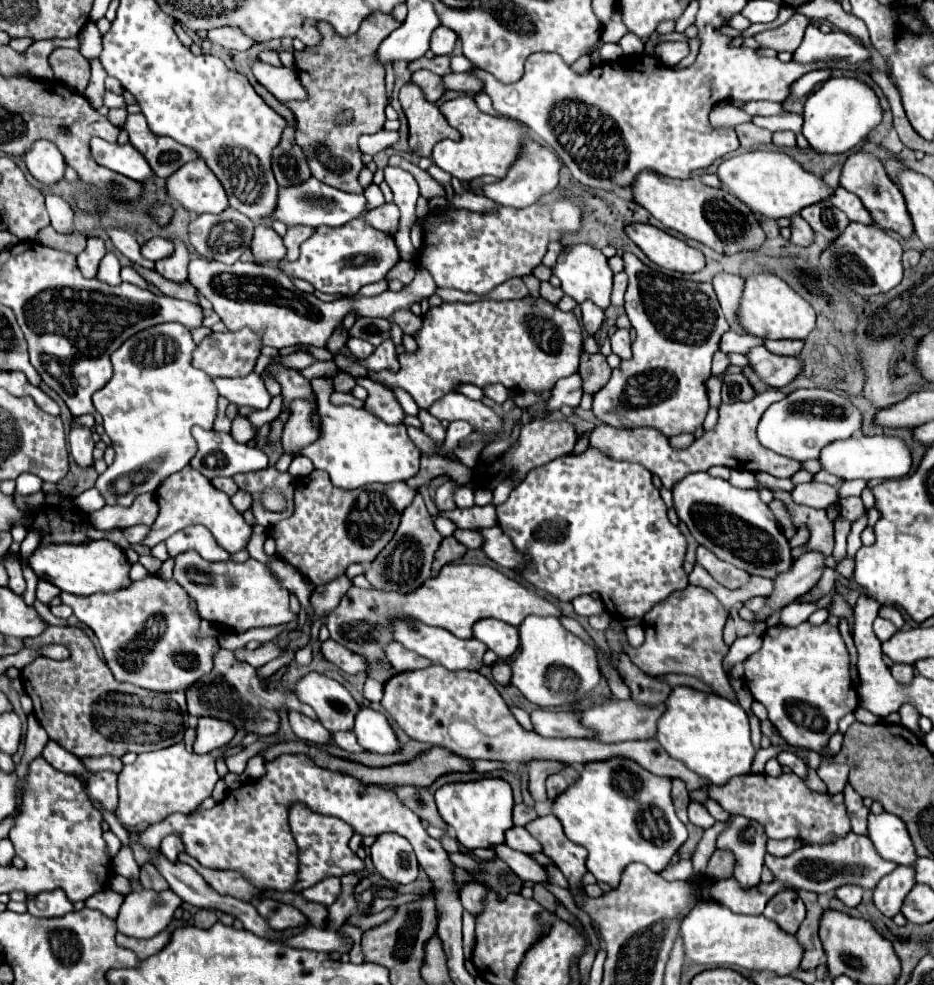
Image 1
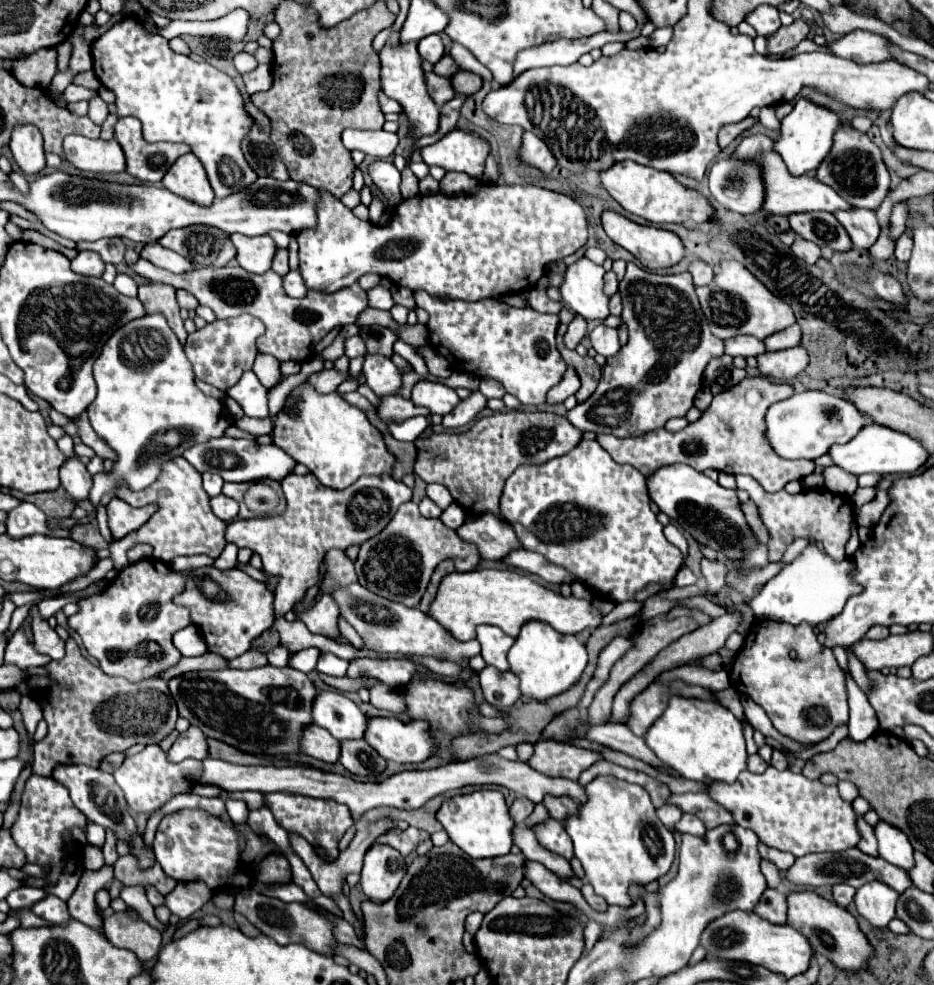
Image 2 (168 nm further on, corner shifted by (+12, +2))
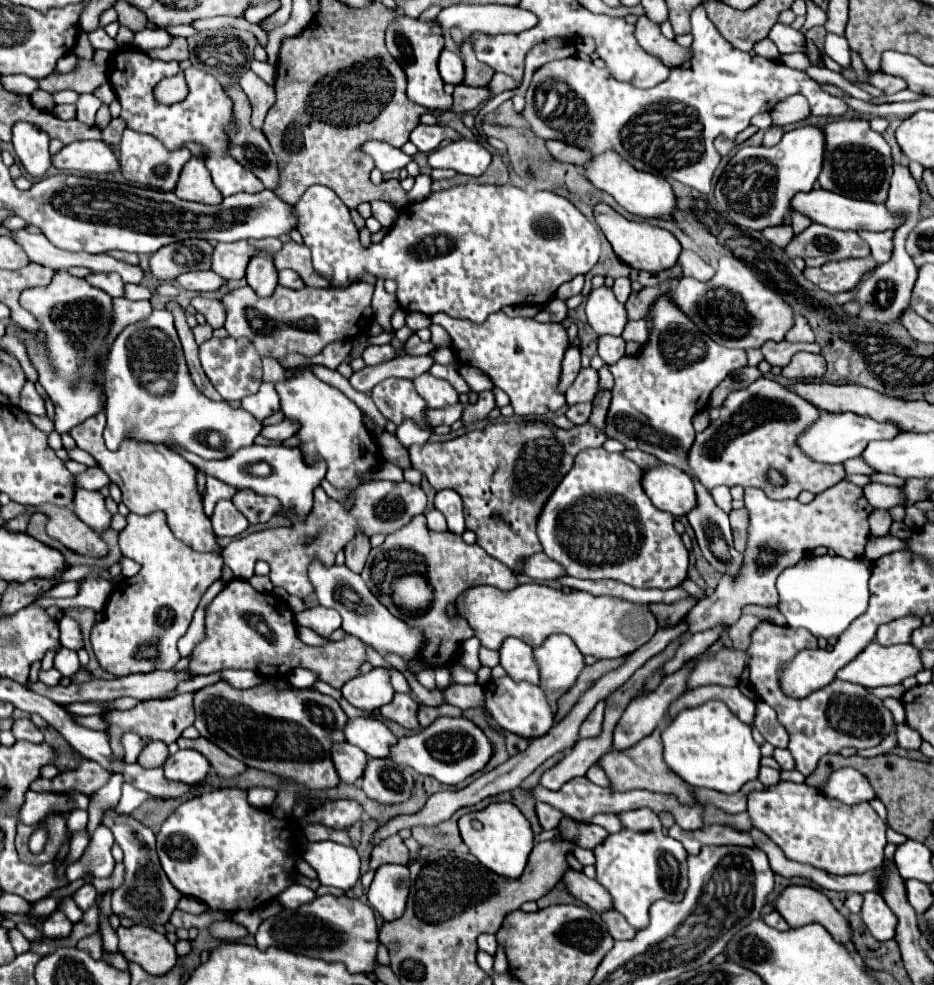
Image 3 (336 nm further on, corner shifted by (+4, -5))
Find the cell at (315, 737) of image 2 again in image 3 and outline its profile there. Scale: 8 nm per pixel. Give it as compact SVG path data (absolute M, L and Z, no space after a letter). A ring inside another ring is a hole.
M338 743L332 747L332 761L344 783L356 783L364 773L368 755L350 743Z

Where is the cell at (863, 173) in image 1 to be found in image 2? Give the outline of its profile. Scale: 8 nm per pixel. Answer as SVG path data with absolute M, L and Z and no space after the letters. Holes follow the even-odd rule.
M842 126L834 134L832 152L818 166L816 178L820 182L832 186L850 206L868 208L868 210L878 210L890 190L890 176L882 162L880 150L870 142L870 138L866 134L856 132L850 126Z

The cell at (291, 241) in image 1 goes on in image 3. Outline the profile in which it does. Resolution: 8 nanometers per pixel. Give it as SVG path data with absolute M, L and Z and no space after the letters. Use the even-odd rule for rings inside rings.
M290 269L280 271L278 279L280 279L282 287L290 287L290 289L302 289L304 287L304 281L300 279L300 275L296 271L290 271Z

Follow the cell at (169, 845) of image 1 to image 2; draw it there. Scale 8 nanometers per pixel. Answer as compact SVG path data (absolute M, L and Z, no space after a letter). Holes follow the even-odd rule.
M186 808L162 818L156 830L154 854L162 870L170 878L178 882L188 882L198 878L198 880L204 880L212 890L216 890L216 888L222 888L226 878L240 868L238 850L242 844L244 844L242 838L220 818L210 816L202 810Z

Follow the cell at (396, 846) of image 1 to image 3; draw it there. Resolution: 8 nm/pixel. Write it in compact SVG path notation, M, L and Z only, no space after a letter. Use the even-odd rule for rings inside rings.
M382 865L368 889L368 903L384 921L396 921L404 915L410 891L410 871L404 865Z

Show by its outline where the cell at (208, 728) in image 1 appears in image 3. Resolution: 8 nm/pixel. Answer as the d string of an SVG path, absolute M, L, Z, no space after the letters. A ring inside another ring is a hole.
M178 751L176 755L170 755L164 763L164 775L168 775L168 781L180 781L188 785L200 783L210 771L208 759L204 759L198 751Z

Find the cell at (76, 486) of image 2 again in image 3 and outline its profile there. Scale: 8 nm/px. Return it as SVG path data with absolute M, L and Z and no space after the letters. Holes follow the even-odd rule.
M78 489L72 505L74 505L74 513L80 517L80 521L84 521L98 535L102 535L106 529L110 529L112 513L106 509L104 497L98 491Z

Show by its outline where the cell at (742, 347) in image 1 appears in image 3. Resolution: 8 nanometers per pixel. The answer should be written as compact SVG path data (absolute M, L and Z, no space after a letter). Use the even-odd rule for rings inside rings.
M768 341L768 343L762 345L760 351L762 351L764 359L770 365L786 367L796 353L800 353L800 351L806 351L806 353L822 353L822 347L818 343L788 343L788 341L774 343L774 341Z

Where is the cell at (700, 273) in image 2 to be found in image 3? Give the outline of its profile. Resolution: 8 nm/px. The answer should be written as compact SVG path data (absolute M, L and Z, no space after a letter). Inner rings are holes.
M682 251L680 259L678 259L682 273L688 277L694 277L698 281L708 281L714 277L714 267L710 263L706 263L700 255L696 255L694 251Z

